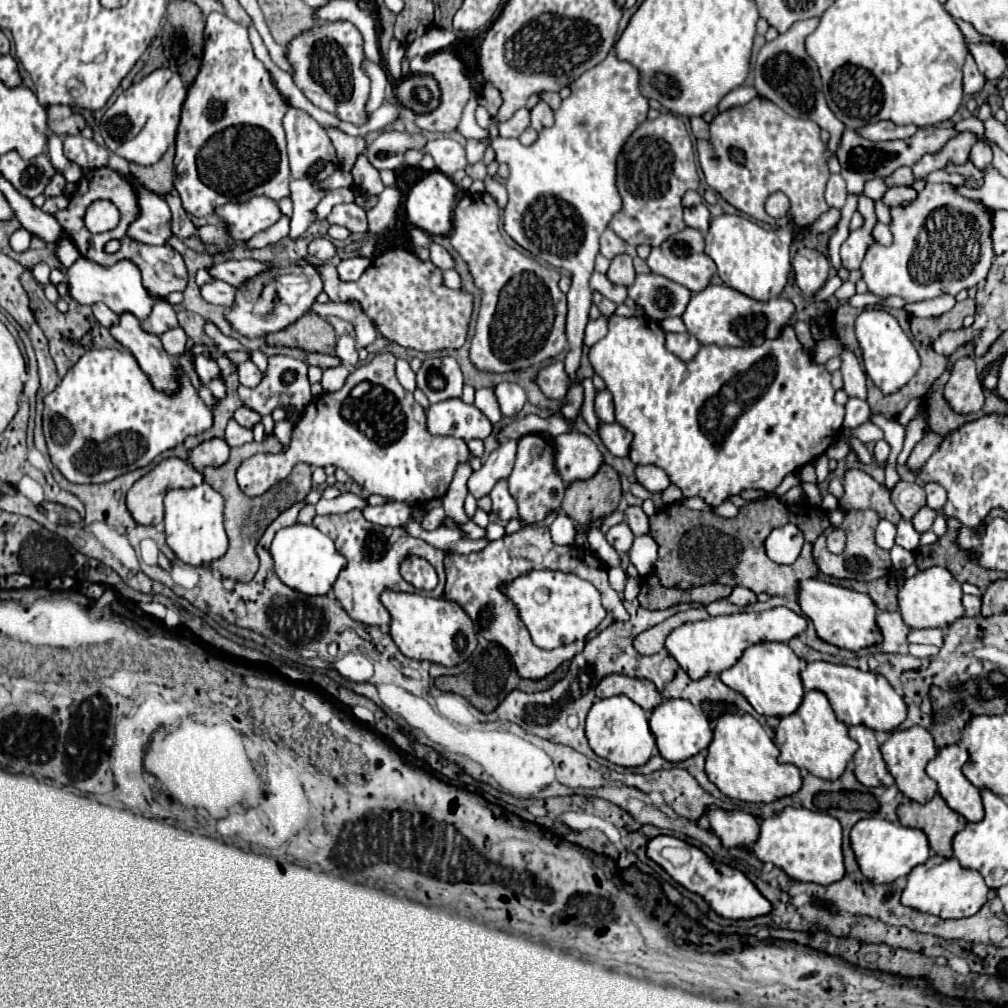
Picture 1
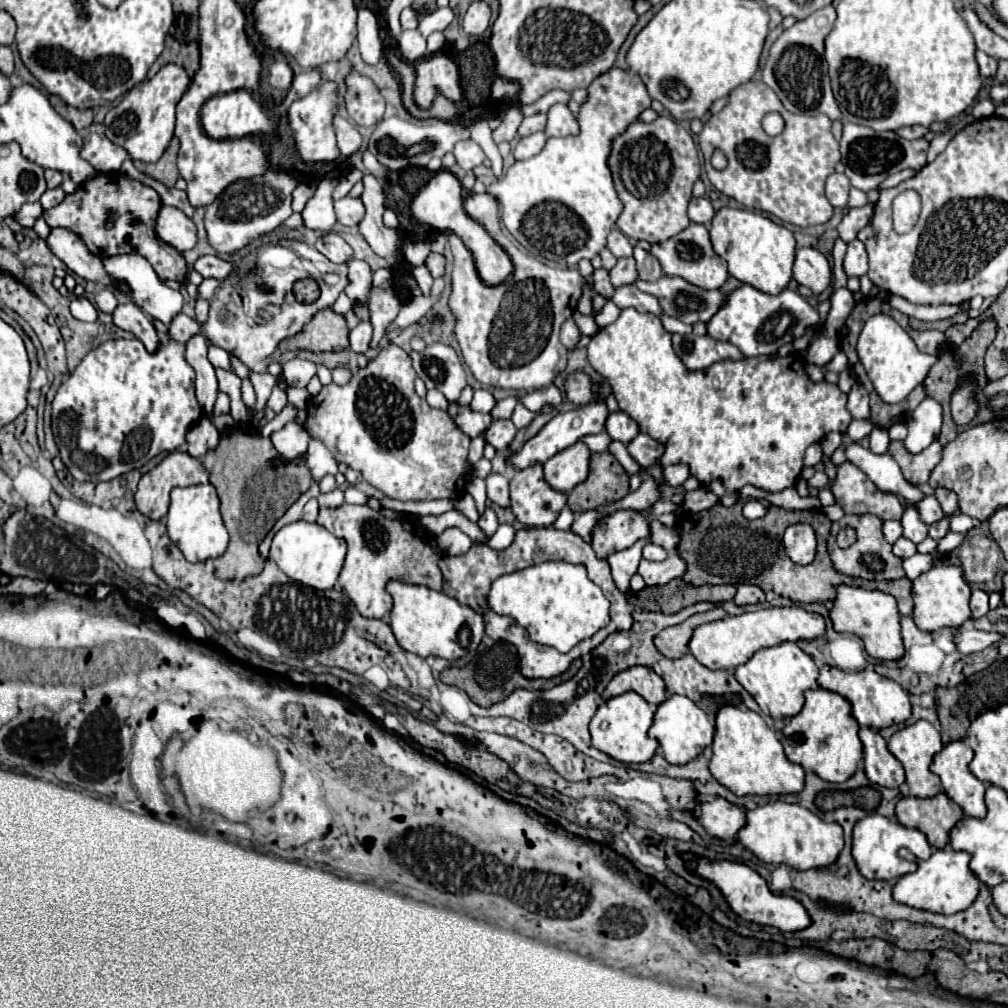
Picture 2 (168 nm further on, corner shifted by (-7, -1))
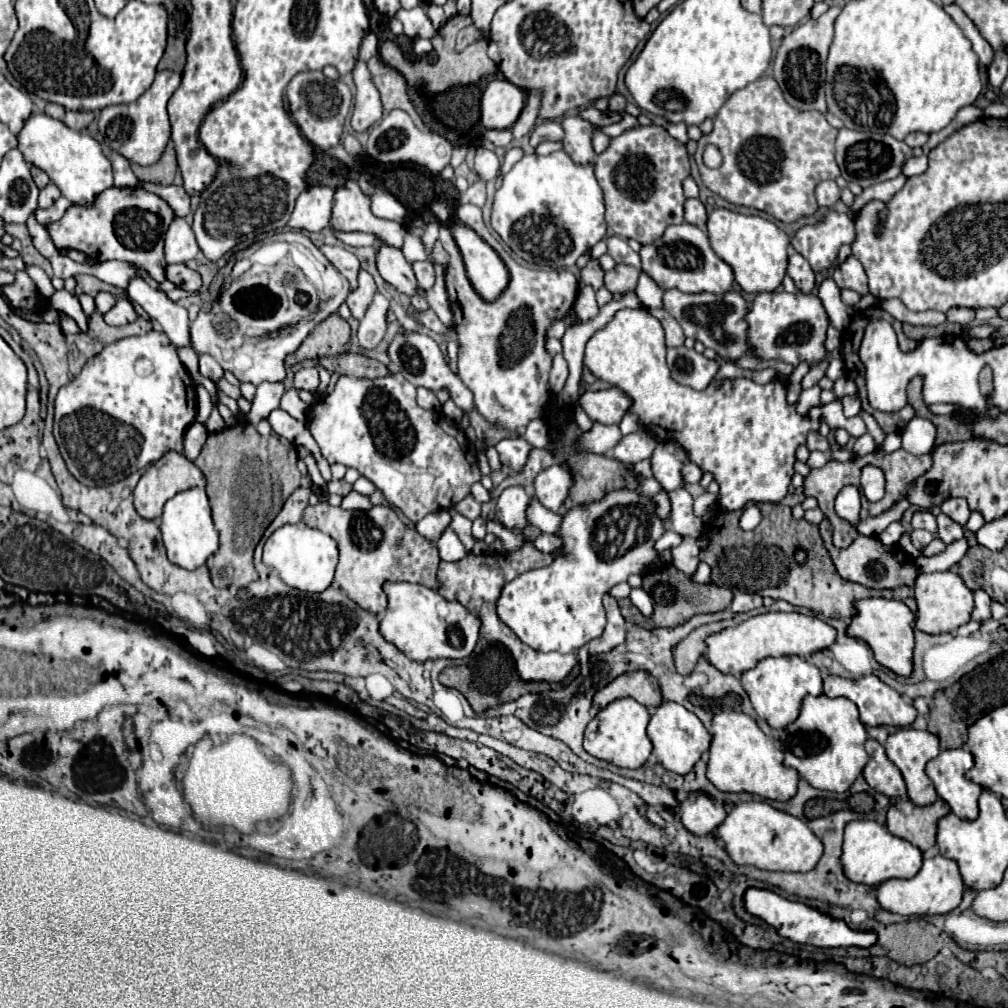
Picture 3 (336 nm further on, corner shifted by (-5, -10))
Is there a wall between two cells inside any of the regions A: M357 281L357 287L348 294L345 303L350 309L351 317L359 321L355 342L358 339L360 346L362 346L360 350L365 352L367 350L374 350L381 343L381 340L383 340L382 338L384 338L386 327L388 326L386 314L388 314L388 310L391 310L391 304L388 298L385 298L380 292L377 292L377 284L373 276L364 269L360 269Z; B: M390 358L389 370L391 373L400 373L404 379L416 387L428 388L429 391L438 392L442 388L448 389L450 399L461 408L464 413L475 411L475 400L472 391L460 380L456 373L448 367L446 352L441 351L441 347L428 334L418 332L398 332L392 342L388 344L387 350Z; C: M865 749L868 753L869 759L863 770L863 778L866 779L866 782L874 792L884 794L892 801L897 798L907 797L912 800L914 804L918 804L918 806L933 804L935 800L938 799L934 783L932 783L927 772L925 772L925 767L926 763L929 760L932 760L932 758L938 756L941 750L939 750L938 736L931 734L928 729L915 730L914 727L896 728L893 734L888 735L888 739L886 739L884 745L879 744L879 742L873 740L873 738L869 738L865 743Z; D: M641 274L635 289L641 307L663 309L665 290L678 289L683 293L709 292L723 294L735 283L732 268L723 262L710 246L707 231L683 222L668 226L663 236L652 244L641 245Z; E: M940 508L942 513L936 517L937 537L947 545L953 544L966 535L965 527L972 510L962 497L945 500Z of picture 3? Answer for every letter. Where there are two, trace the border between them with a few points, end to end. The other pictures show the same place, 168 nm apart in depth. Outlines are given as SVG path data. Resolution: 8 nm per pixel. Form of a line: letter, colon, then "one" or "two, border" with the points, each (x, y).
A: two, border (376, 291), (364, 315), (358, 320)
B: one
C: two, border (883, 745), (887, 757), (901, 773), (907, 796)
D: two, border (641, 271), (643, 270), (664, 290)
E: two, border (942, 513), (945, 513), (964, 527)

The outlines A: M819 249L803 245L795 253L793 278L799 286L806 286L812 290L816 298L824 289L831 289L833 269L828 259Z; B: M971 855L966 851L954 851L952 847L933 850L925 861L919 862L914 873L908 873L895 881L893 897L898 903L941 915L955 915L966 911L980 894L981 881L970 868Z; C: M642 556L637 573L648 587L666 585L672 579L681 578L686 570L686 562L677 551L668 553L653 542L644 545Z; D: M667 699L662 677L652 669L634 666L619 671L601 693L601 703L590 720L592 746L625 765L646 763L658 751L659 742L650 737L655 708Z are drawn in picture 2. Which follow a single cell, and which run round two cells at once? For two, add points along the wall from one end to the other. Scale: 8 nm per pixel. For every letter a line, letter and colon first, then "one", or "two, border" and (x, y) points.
A: one
B: one
C: two, border (668, 553), (663, 560), (653, 561), (643, 558)
D: two, border (601, 701), (622, 692), (634, 690), (655, 707)

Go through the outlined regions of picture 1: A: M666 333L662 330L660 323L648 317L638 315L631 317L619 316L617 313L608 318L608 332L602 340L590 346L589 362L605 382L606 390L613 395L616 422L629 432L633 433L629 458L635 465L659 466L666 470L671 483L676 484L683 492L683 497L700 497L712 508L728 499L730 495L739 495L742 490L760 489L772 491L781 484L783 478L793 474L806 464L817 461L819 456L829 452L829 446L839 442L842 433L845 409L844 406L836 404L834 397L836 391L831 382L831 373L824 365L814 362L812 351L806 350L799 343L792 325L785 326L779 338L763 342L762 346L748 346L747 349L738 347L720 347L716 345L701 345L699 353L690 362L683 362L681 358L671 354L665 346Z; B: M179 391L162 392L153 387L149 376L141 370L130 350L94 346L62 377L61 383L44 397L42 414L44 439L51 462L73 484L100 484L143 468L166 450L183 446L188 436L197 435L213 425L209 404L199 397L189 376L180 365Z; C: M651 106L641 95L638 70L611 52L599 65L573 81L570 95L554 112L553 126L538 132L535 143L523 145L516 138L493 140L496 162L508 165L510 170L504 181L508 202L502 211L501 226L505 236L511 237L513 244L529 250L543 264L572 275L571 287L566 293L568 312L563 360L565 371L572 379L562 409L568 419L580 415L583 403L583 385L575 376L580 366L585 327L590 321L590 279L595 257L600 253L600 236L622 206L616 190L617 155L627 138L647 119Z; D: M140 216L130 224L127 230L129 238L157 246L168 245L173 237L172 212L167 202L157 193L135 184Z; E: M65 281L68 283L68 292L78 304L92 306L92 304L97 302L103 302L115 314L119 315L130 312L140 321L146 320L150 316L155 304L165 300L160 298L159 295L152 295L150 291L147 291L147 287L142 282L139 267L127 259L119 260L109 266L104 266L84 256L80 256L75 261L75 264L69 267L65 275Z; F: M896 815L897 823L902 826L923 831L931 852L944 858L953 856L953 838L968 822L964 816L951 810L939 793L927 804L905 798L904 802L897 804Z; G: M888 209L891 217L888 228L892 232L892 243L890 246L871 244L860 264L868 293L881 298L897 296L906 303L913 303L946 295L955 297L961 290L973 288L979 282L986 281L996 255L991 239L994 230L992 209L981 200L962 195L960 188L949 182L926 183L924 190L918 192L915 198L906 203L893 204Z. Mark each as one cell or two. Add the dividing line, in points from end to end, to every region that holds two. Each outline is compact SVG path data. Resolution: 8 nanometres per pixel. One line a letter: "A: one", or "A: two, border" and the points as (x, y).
A: one
B: one
C: one
D: one
E: one
F: one
G: one

